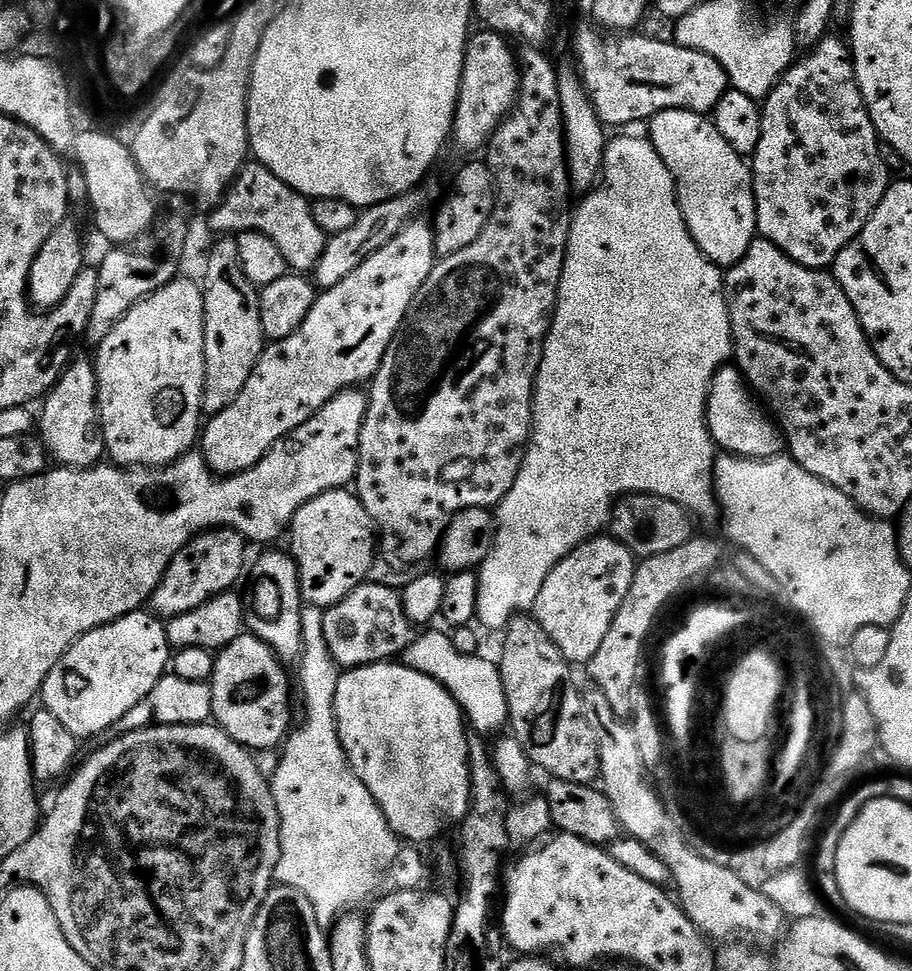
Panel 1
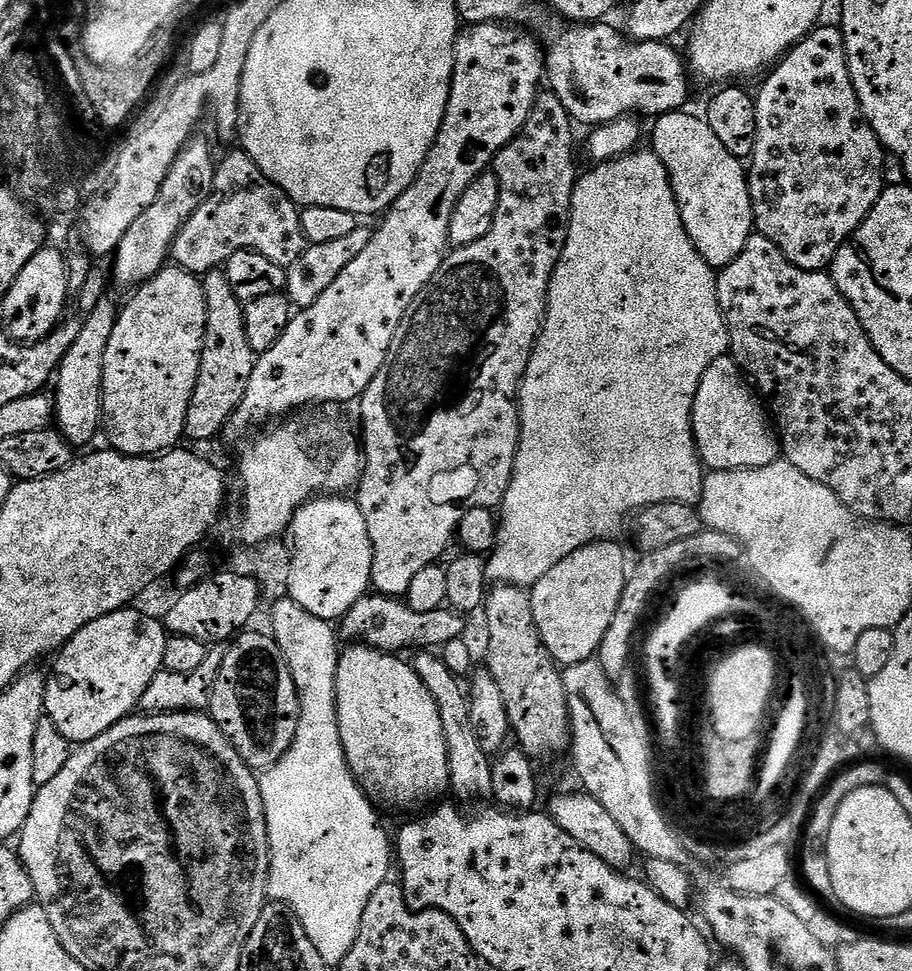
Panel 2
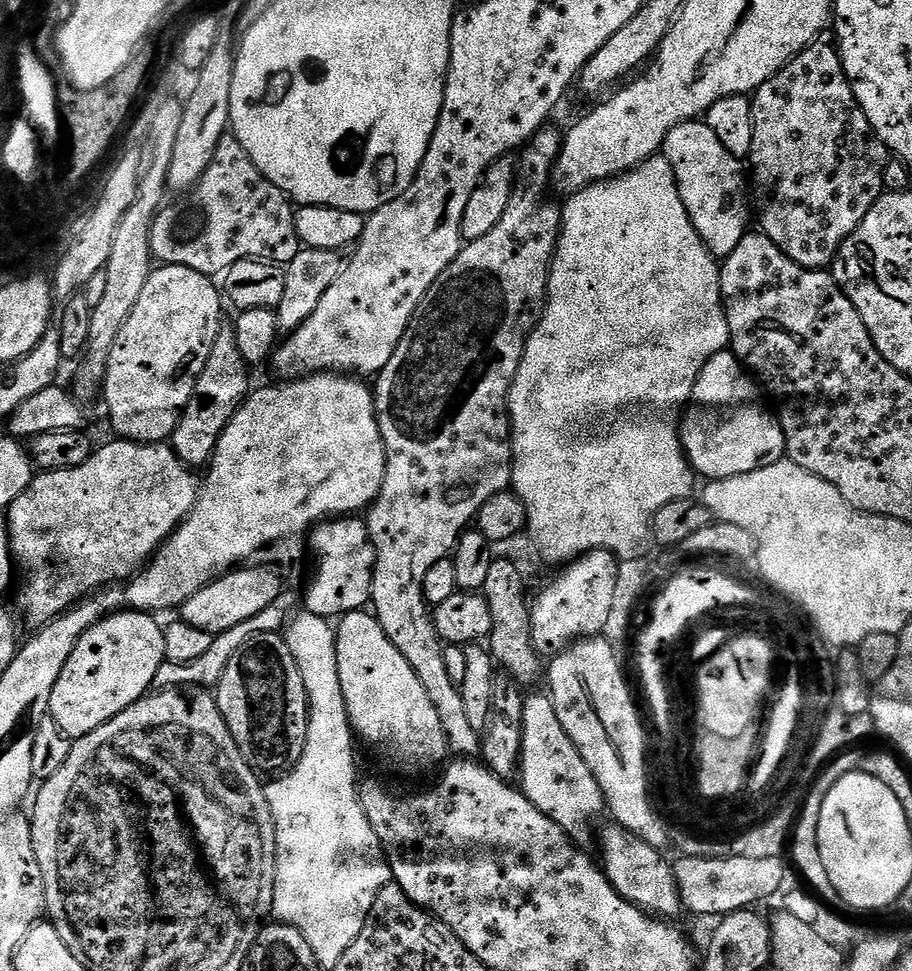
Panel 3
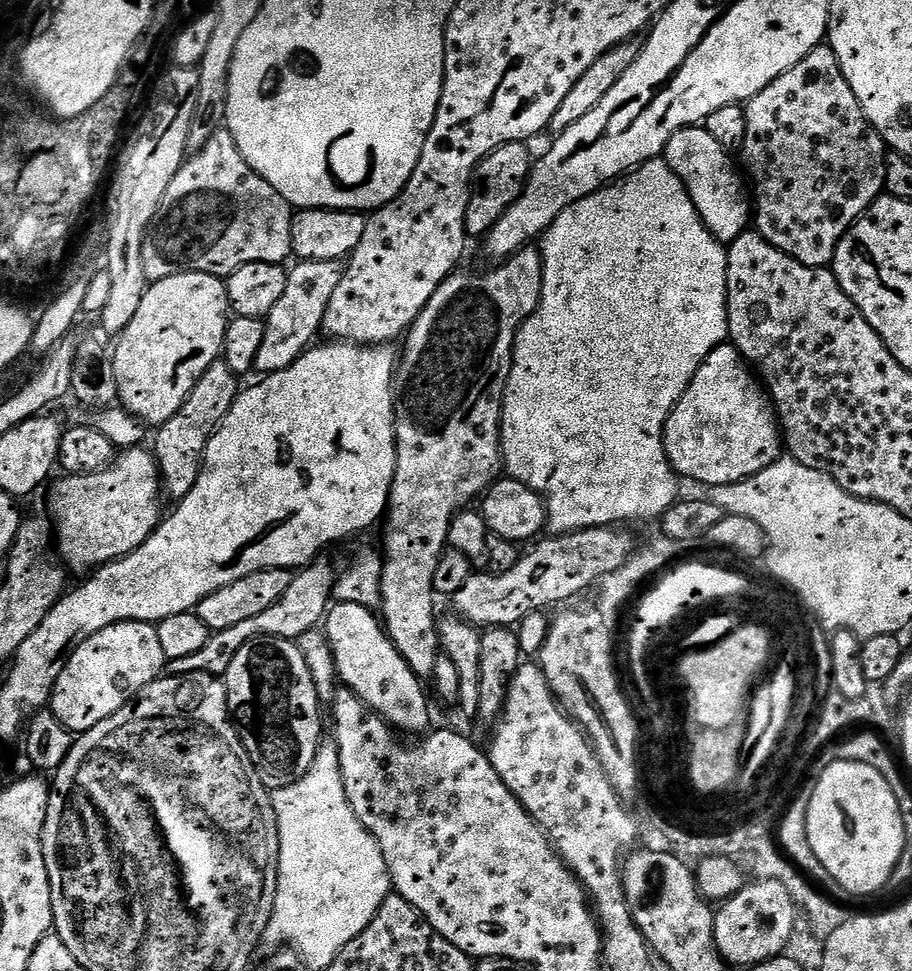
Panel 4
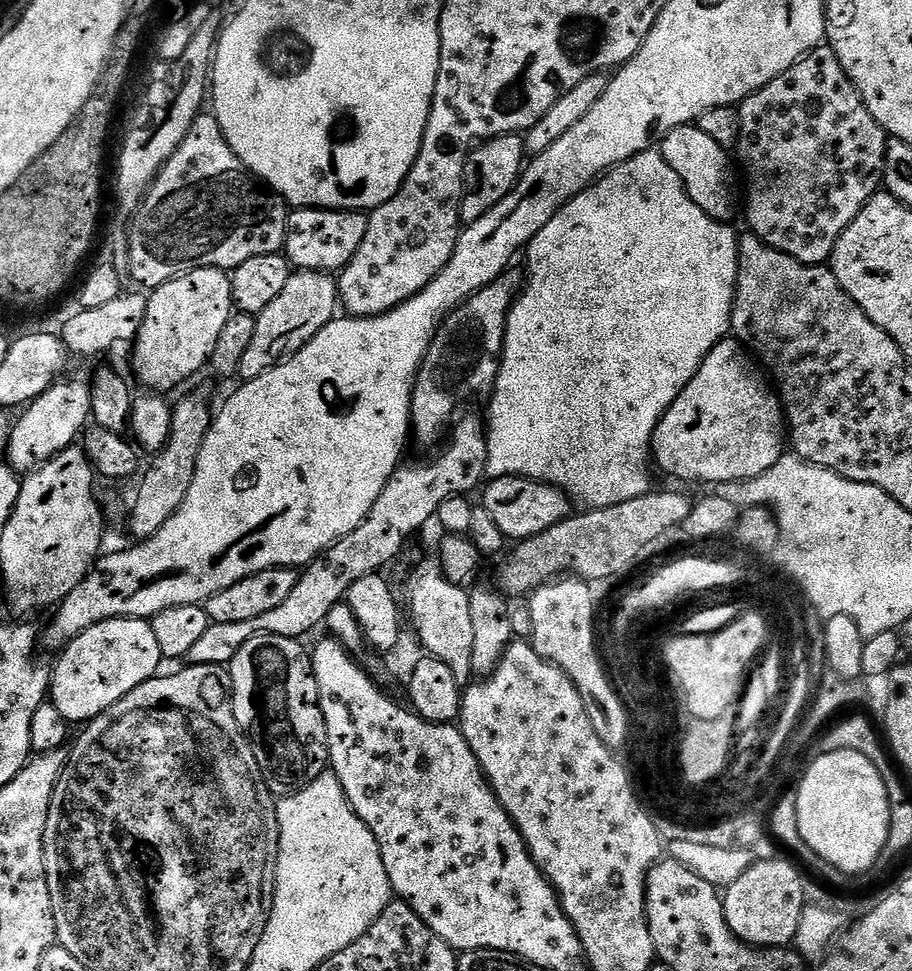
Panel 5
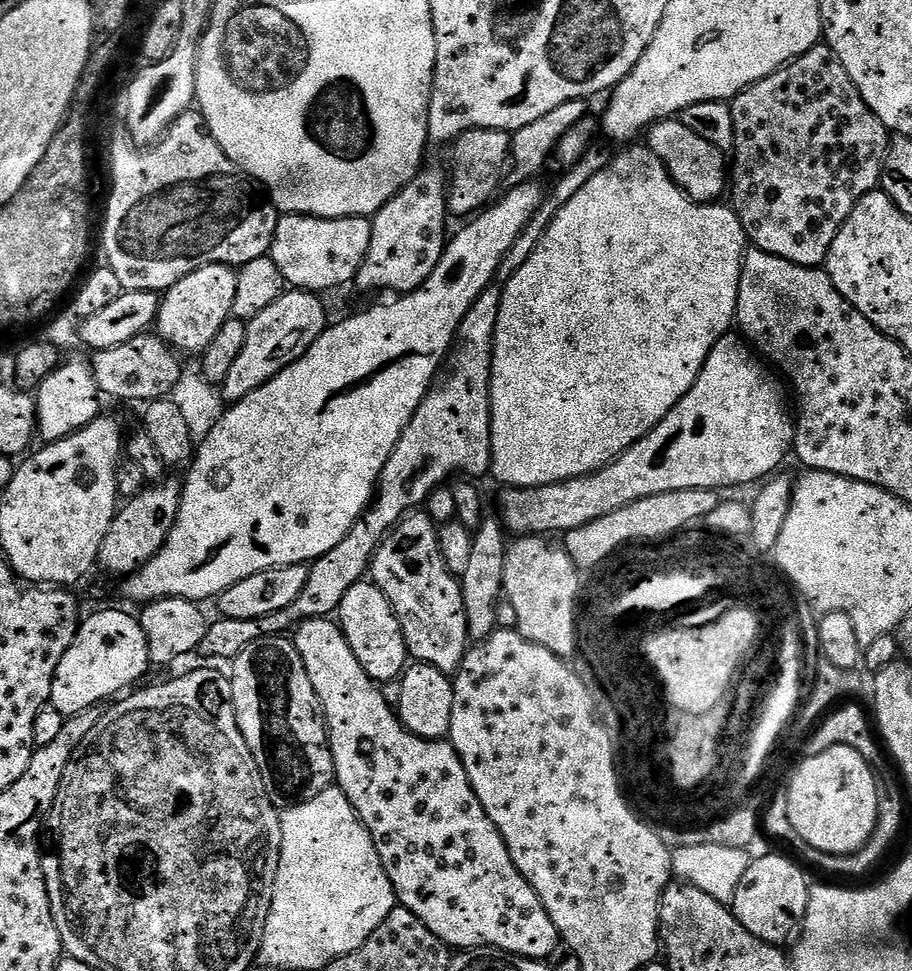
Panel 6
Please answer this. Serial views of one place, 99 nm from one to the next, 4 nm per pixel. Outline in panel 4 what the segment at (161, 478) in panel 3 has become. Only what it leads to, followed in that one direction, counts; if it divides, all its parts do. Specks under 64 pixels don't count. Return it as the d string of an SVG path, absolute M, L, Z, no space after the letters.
M144 446L123 449L111 464L98 469L94 474L65 475L64 480L51 485L52 497L48 500L48 508L52 511L54 544L57 549L60 547L59 559L69 569L72 567L76 572L84 572L80 574L88 574L103 564L121 560L123 556L129 556L131 552L138 550L138 546L142 546L142 542L146 542L146 538L150 538L150 534L160 525L162 519L160 469L156 467L155 455L146 449Z

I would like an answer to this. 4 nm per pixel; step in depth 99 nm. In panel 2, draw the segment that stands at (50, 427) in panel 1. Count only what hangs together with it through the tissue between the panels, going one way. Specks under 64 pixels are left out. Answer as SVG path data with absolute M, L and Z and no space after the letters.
M105 298L94 306L83 317L78 338L74 338L74 346L66 350L66 358L62 358L59 368L56 369L54 377L54 424L72 445L73 449L84 450L89 447L88 443L96 436L96 431L101 431L104 418L104 359L106 358L106 346L110 346L110 334L114 334L114 326L118 315L118 304L111 298Z

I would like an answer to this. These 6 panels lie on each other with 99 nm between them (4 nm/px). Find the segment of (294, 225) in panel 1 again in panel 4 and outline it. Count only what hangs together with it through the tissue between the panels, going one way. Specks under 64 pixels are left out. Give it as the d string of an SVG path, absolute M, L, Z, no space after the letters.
M217 130L212 133L212 137L201 148L195 149L185 159L184 165L178 170L178 174L174 174L174 182L170 182L170 187L166 189L162 202L158 202L156 213L149 222L142 238L142 270L144 271L145 281L151 282L162 278L170 278L179 272L201 272L202 274L214 274L221 278L227 278L231 272L246 266L250 262L283 265L285 263L284 259L289 259L292 256L292 217L293 213L290 211L289 205L285 204L284 199L274 190L274 186L270 186L270 182L263 180L248 165L246 158L242 158L232 135L226 130Z

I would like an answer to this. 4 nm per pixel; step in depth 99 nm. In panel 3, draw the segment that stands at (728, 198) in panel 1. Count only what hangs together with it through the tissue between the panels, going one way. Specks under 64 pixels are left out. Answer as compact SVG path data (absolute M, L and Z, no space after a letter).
M699 119L686 120L670 129L662 155L670 162L670 170L674 170L682 206L686 206L694 230L698 230L698 238L702 238L708 251L717 258L734 254L738 242L742 242L750 228L750 196L746 191L745 169L744 172L740 169L741 161L735 160L730 150L718 142L714 130Z

